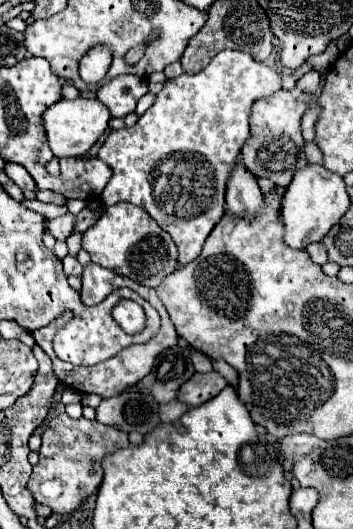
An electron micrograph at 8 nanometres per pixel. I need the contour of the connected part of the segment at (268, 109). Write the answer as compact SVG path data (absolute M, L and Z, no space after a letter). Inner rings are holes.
M310 70L296 82L294 90L280 90L266 100L258 100L252 106L252 118L250 118L252 136L242 148L242 164L254 176L268 178L276 186L286 188L292 182L292 176L296 174L296 170L308 164L304 156L304 138L300 134L300 118L308 108L308 104L316 98L320 82L322 82L322 76Z

